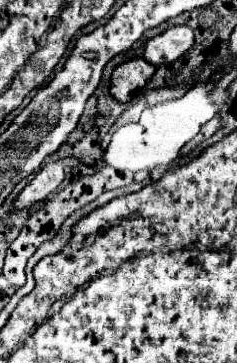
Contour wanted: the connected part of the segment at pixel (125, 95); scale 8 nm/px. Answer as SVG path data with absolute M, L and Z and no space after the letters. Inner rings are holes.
M130 59L118 65L110 79L110 93L120 103L130 103L154 75L156 67L144 59Z

